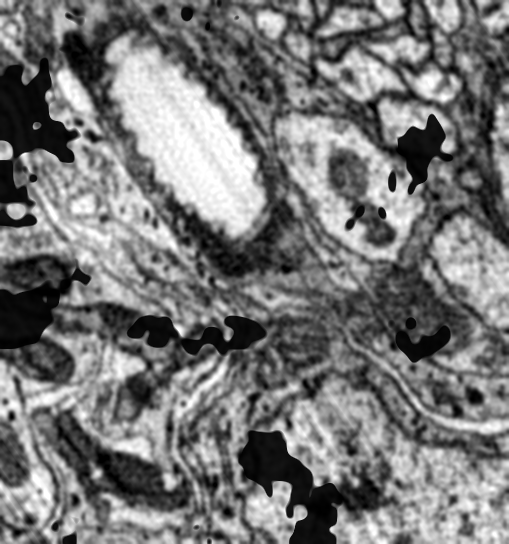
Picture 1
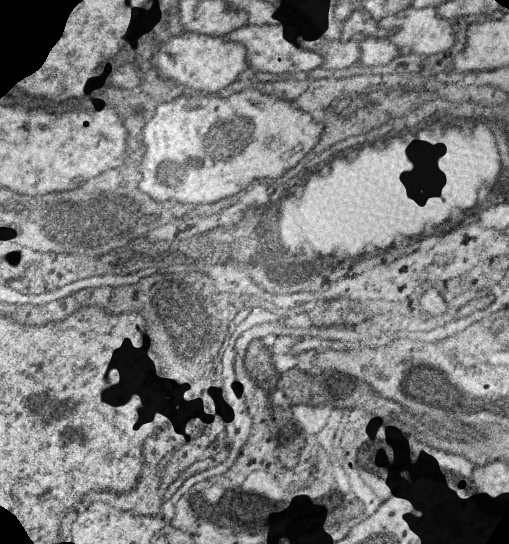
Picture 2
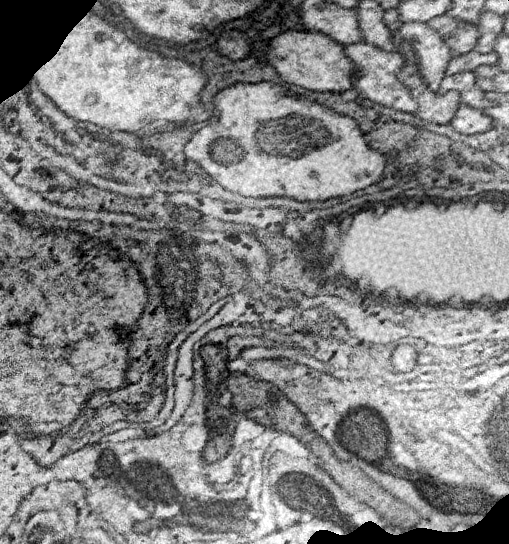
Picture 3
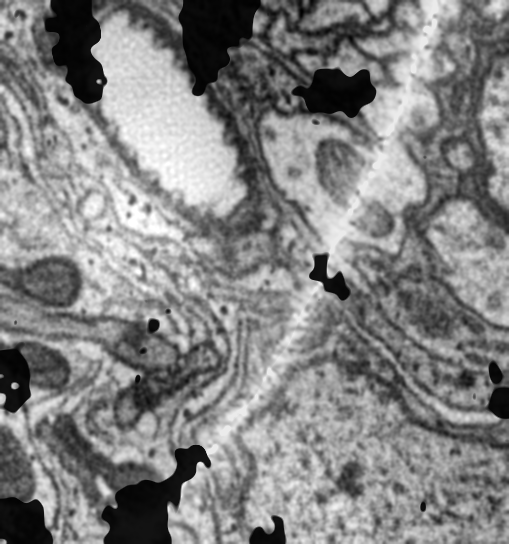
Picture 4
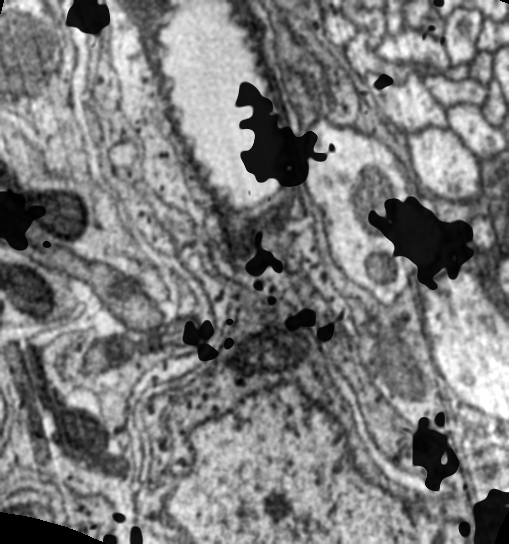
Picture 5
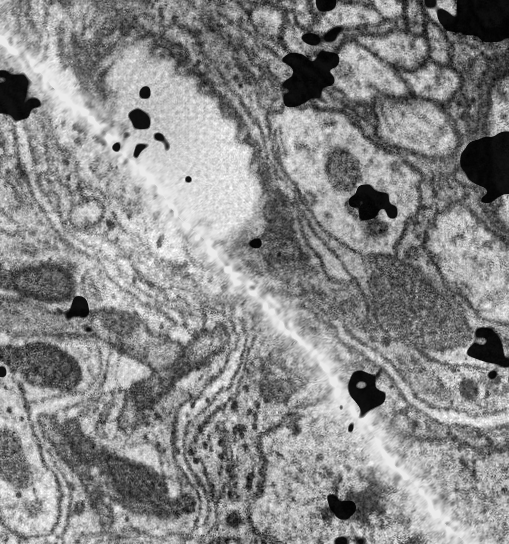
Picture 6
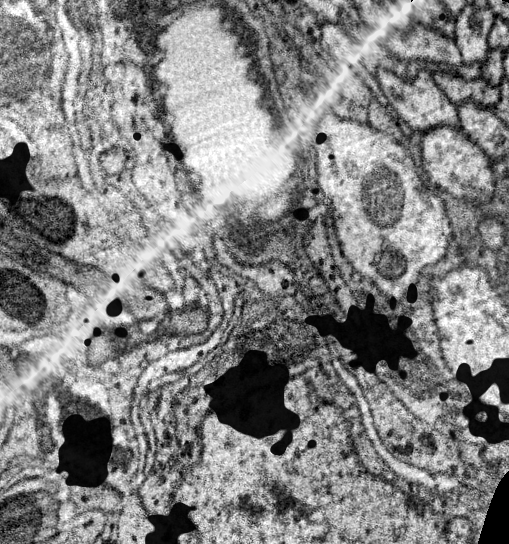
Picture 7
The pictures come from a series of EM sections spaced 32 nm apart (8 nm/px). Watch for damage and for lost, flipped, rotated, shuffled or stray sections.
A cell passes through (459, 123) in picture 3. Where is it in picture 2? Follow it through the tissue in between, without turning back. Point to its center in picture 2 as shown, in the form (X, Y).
(377, 52)

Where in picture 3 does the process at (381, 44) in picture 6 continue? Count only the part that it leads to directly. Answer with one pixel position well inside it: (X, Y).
(369, 12)

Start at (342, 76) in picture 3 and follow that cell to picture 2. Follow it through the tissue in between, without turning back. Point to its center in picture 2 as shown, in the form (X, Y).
(209, 63)

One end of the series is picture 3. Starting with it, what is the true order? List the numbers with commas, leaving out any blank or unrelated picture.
3, 4, 5, 7, 2, 1, 6

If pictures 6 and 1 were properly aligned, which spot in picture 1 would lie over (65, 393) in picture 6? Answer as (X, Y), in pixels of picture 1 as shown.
(59, 386)

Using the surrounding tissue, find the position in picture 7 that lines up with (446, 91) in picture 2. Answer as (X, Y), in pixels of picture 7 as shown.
(263, 16)

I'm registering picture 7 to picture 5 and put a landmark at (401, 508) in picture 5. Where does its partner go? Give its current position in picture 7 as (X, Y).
(406, 502)

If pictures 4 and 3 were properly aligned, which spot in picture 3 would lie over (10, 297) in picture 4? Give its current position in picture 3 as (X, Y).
(377, 479)

